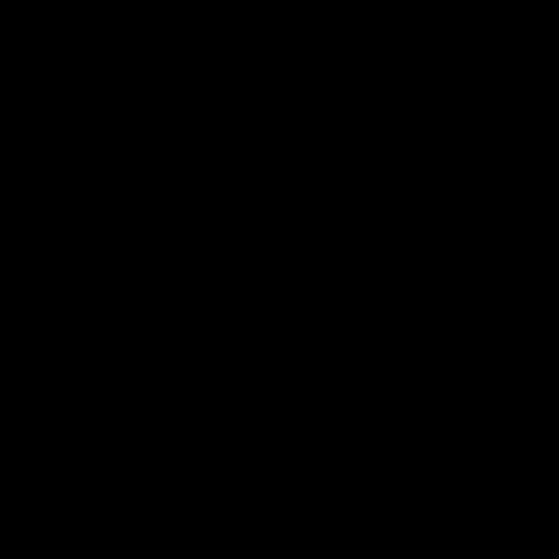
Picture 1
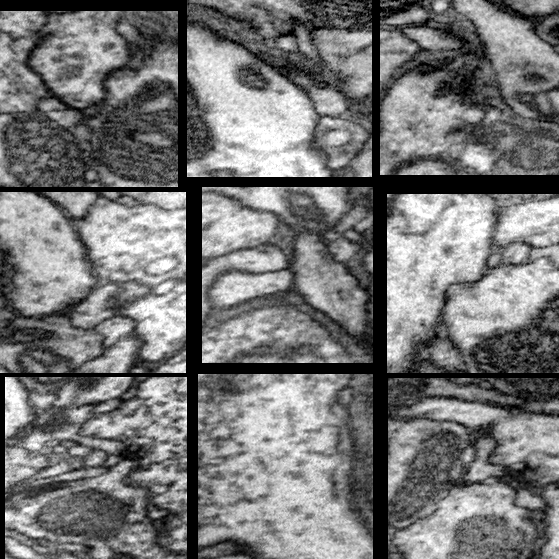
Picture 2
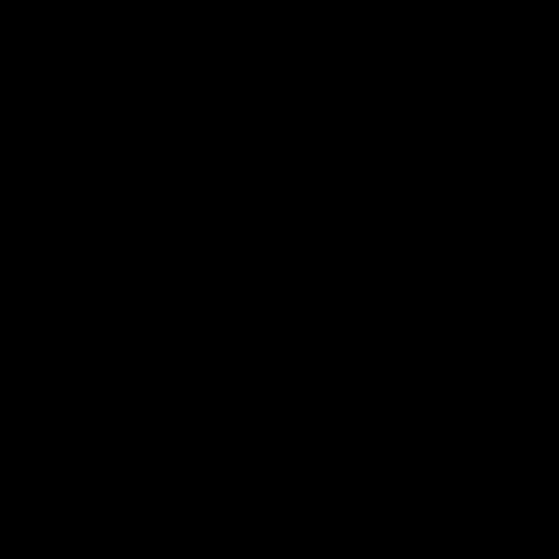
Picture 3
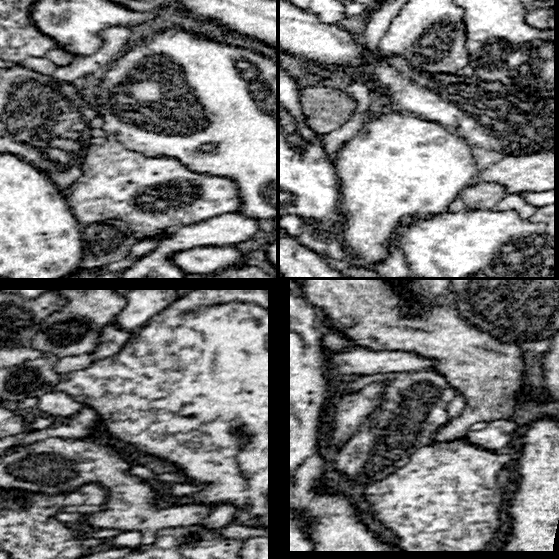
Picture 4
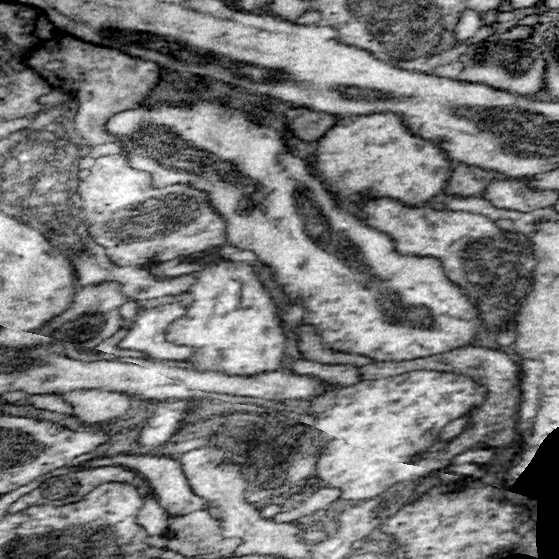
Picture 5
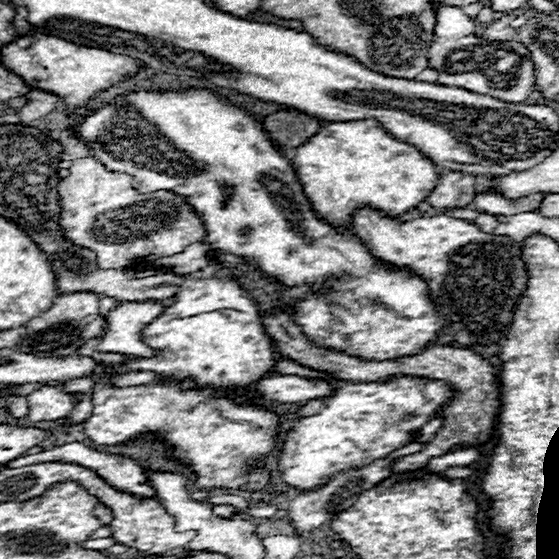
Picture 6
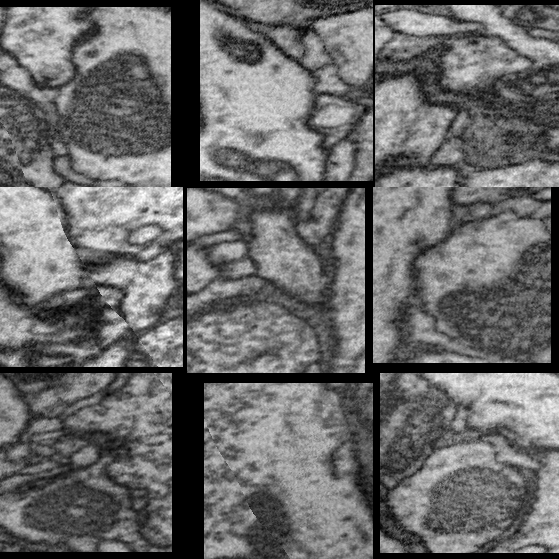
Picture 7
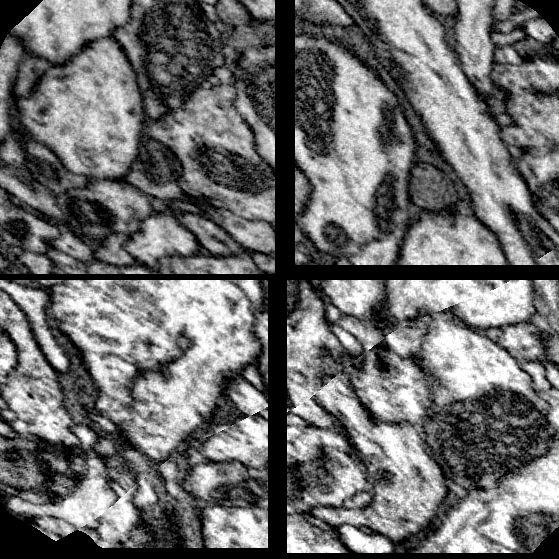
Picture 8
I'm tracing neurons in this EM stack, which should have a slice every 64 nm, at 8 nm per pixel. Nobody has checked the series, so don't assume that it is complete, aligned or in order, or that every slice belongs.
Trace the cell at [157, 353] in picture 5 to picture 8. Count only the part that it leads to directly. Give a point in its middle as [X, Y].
[161, 235]

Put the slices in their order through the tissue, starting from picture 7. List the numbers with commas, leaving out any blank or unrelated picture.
7, 2, 4, 8, 6, 5

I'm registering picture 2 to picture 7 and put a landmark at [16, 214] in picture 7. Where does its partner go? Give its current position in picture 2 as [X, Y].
[21, 221]

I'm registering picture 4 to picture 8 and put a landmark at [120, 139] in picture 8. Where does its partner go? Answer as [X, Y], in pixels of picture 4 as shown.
[61, 232]

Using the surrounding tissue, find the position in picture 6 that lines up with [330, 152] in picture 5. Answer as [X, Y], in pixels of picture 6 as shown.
[314, 151]

